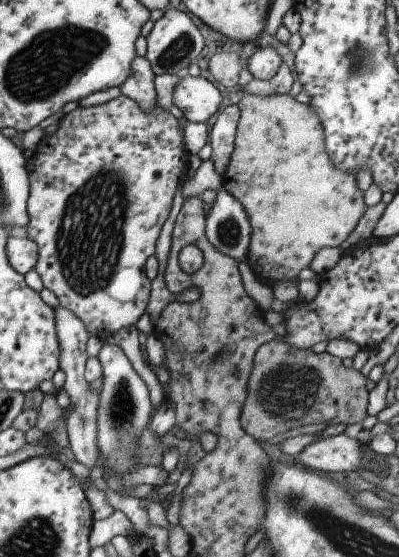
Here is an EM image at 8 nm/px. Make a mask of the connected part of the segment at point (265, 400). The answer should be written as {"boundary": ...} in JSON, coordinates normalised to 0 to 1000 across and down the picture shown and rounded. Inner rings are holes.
{"boundary":[[[694,605],[657,619],[639,636],[619,684],[619,716],[607,745],[599,745],[604,767],[624,785],[637,785],[644,792],[674,785],[684,785],[684,792],[704,792],[704,785],[724,785],[724,777],[764,777],[764,770],[784,770],[784,763],[799,759],[860,761],[867,767],[905,759],[920,745],[927,707],[917,684],[905,666],[865,659],[857,645],[827,634],[792,636],[777,627],[739,627]]]}

